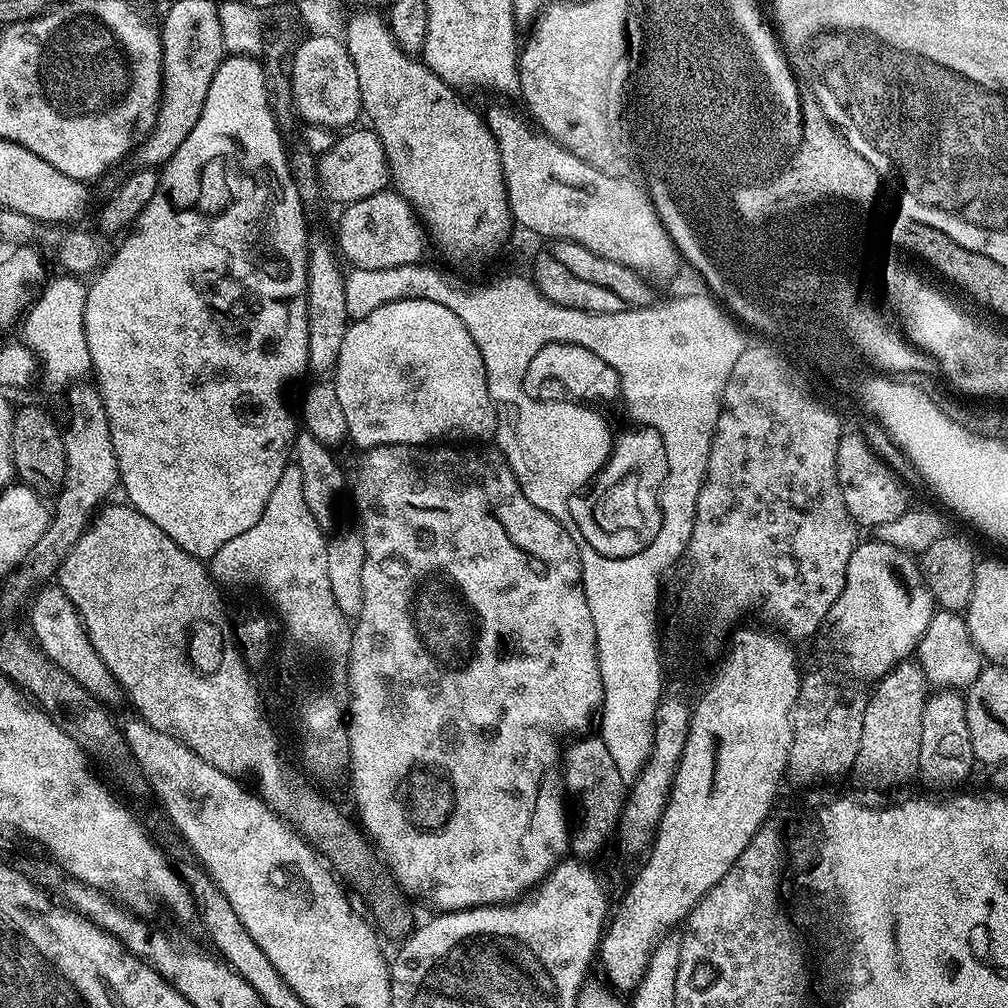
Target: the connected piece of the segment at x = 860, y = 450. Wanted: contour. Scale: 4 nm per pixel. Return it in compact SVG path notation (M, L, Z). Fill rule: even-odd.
M852 432L841 435L838 442L838 482L842 490L842 498L846 498L846 510L851 514L852 519L857 525L868 527L868 530L874 530L879 524L894 522L894 518L902 518L904 512L909 511L908 504L909 489L899 476L892 471L879 453L872 447L867 439L863 440L858 433Z

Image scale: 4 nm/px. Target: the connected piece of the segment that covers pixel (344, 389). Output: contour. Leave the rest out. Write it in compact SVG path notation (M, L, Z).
M399 300L383 304L378 310L374 310L374 314L366 314L366 318L351 321L342 341L341 353L338 354L334 383L338 390L338 402L346 414L347 439L353 440L360 450L383 445L416 444L416 440L432 440L432 436L473 436L479 442L485 442L485 440L491 441L496 435L496 408L492 405L488 393L486 366L482 362L482 354L478 346L474 346L470 330L462 326L462 318L458 318L458 314L453 314L451 310L446 310L446 306L438 306L438 302Z

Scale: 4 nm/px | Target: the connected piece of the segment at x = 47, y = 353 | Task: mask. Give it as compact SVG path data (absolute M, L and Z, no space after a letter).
M60 274L44 288L44 293L35 297L34 303L23 313L23 343L27 344L37 357L42 359L42 372L48 378L48 384L56 388L60 384L60 352L87 353L84 315L88 288L71 274Z

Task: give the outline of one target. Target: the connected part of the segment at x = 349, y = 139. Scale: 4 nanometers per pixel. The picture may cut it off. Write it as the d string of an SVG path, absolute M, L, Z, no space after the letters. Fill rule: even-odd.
M353 127L345 131L344 137L333 143L329 152L319 157L320 182L323 191L339 206L347 206L354 202L362 202L364 198L370 198L385 191L390 184L390 173L388 171L388 159L384 153L382 142L378 134L371 127Z

